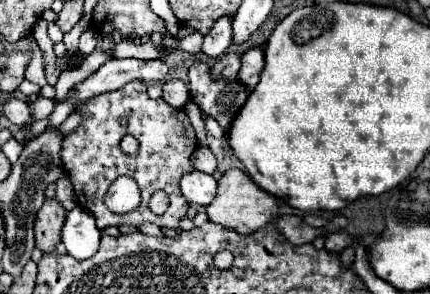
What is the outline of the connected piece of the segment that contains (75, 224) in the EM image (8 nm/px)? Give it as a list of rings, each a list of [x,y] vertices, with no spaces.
[[[75,207],[67,213],[61,241],[67,249],[67,253],[75,259],[89,259],[99,249],[99,229],[95,225],[93,215],[85,211],[83,207]]]

